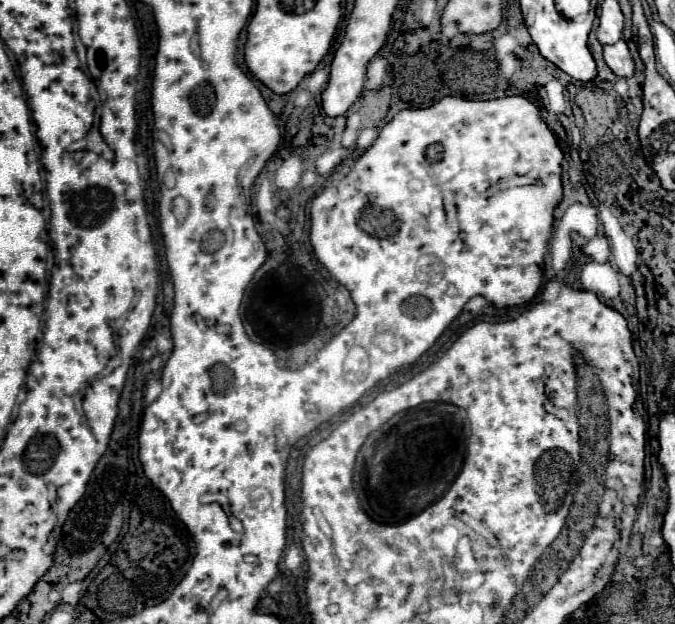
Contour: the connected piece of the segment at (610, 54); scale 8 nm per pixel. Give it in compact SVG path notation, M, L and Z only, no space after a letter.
M618 40L616 44L604 46L604 62L608 64L608 68L616 76L628 78L634 74L634 62L632 62L632 56L630 56L624 40Z

